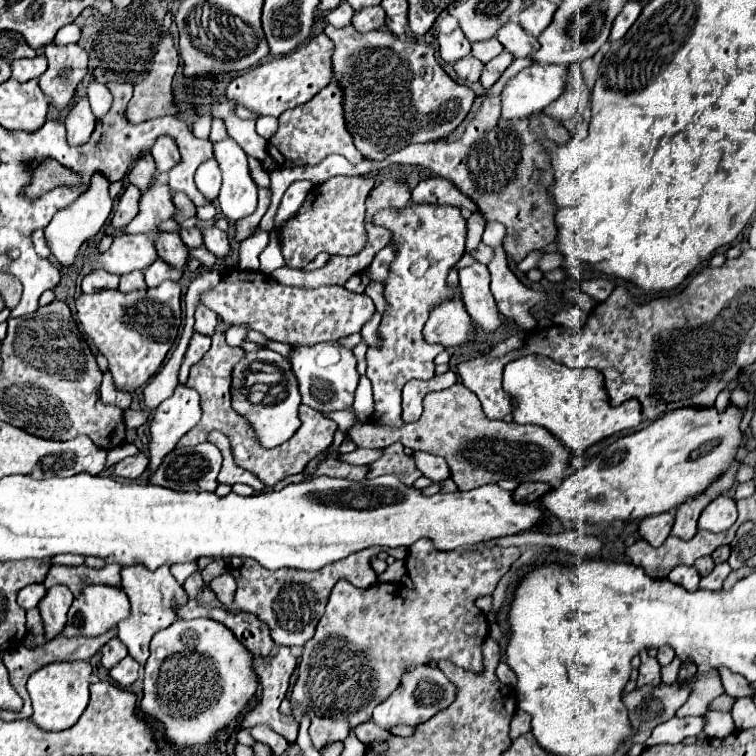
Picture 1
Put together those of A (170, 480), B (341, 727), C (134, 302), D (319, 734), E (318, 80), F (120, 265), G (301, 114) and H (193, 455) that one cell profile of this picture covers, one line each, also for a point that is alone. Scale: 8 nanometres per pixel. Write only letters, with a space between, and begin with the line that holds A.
A H
B D
C
E
F
G

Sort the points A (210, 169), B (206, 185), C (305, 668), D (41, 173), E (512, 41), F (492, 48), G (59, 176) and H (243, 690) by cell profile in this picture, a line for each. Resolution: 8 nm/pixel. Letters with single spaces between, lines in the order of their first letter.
A B
C
D G
E
F
H

